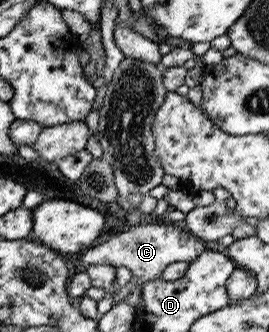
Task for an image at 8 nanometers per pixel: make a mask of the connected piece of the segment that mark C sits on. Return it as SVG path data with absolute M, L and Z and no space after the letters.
M138 224L130 227L130 230L118 232L108 236L106 242L98 246L90 246L80 253L80 266L84 270L87 266L108 265L126 267L134 278L138 278L138 285L125 297L125 301L130 306L136 306L141 299L139 290L142 284L148 281L160 279L162 270L172 264L172 262L193 261L204 249L202 240L192 237L188 232L168 226L168 224Z

